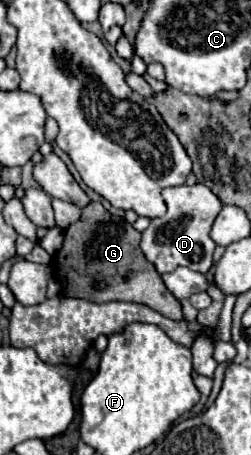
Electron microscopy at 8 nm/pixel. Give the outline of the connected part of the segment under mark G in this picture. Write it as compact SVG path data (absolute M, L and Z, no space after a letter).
M100 203L82 209L82 217L64 233L64 245L52 259L52 271L66 297L80 297L96 303L132 301L148 305L168 319L180 321L180 301L168 293L160 273L148 265L140 251L140 233L122 217L114 217Z

